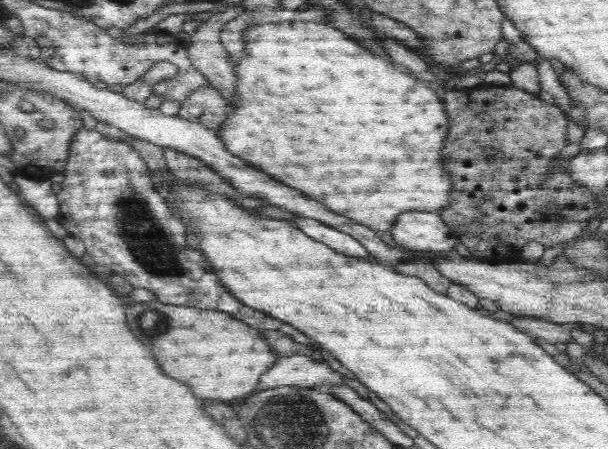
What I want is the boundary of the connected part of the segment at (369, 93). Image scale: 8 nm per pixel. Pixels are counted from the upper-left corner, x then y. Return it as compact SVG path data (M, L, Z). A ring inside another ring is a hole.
M285 21L282 24L258 24L249 25L248 29L242 33L242 37L246 36L246 48L248 48L248 56L238 64L236 74L238 74L238 94L240 94L240 102L234 108L234 112L228 116L228 122L222 126L220 139L224 140L224 146L230 150L232 154L244 158L246 162L250 162L252 166L266 170L266 174L274 176L276 180L280 180L286 186L292 186L300 192L304 192L306 196L310 196L312 200L318 200L320 204L324 204L328 210L344 214L372 230L378 230L379 234L388 232L388 228L392 228L392 224L396 222L396 216L400 216L400 212L410 212L410 210L420 210L420 212L439 212L442 208L448 208L448 198L452 194L452 179L448 180L448 172L444 172L444 168L440 168L440 156L442 156L442 146L450 128L448 114L444 108L444 102L436 95L436 92L425 86L420 79L408 71L402 71L400 67L396 67L390 59L386 60L382 56L369 51L368 48L360 46L356 39L348 38L344 32L340 32L326 23L320 24L312 21ZM292 100L306 100L300 102L300 110L292 108ZM314 100L314 114L308 112L308 108L302 110L302 106L312 104ZM292 114L300 116L298 124L292 124ZM274 146L296 146L296 156L308 156L308 164L310 166L302 166L302 164L290 164L286 160L282 160L280 156L274 156L270 152L270 148Z

